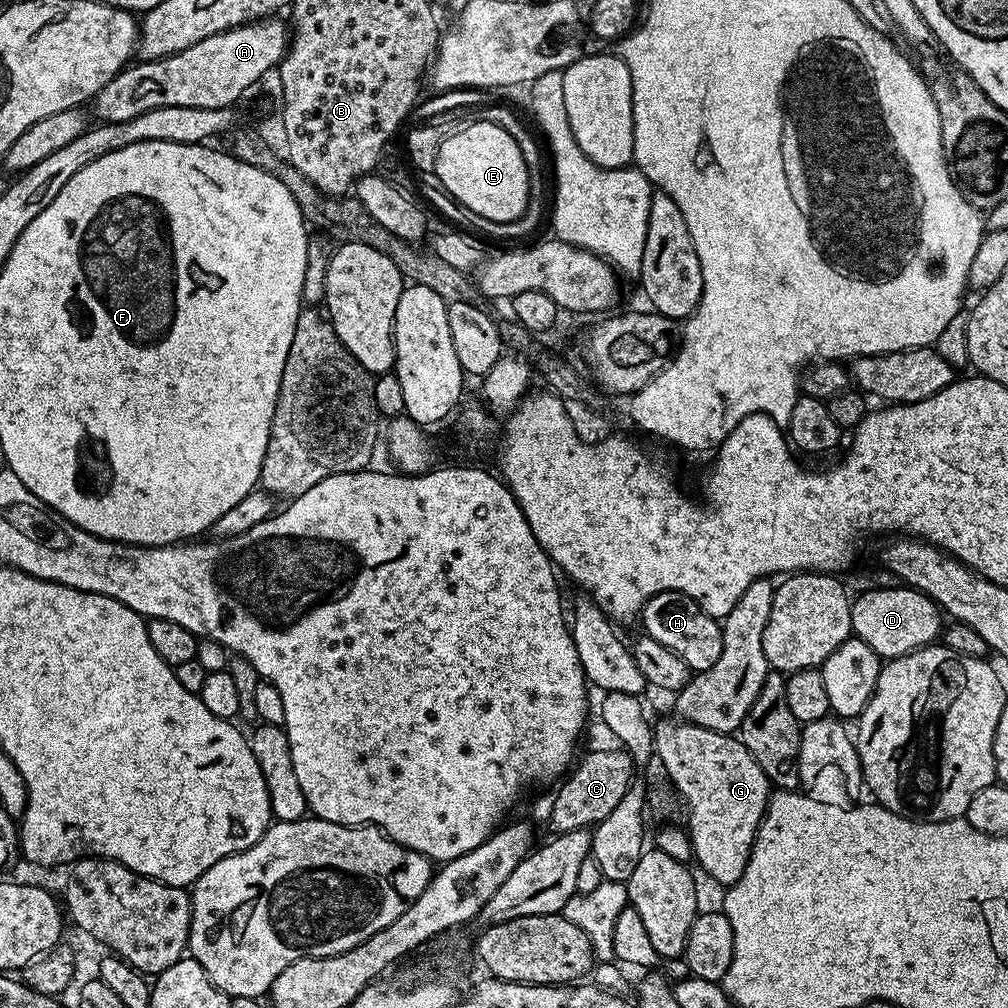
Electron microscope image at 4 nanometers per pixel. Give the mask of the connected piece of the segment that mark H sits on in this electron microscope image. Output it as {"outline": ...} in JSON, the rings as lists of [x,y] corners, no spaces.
{"outline":[[[659,592],[651,596],[644,603],[638,613],[638,621],[642,627],[643,635],[654,638],[662,646],[666,646],[693,673],[705,672],[718,662],[718,654],[722,654],[722,634],[724,629],[721,621],[715,616],[706,614],[696,605],[696,601],[683,592]]]}

